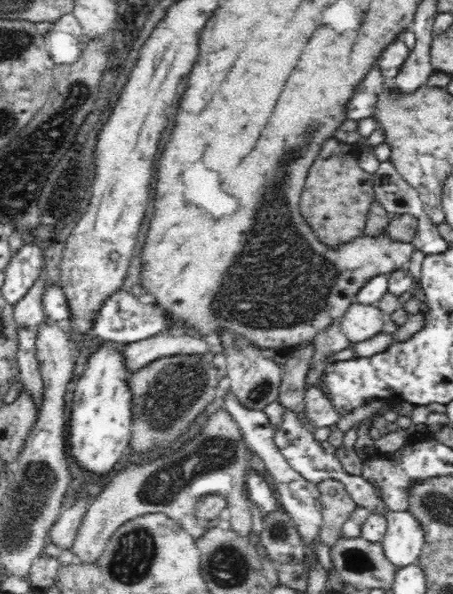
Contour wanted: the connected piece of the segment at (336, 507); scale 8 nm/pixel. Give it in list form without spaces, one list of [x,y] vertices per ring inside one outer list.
[[[329,478],[317,484],[322,503],[322,523],[319,527],[319,539],[329,548],[341,536],[343,524],[355,511],[357,505],[351,494],[345,489],[344,482]]]

